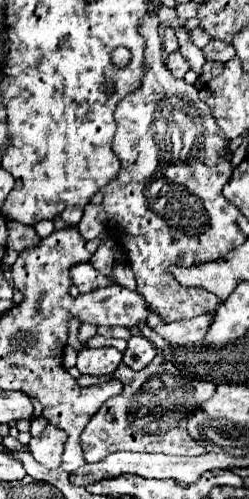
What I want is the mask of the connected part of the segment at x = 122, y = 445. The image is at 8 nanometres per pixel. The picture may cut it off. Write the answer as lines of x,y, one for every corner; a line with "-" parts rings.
157,355
145,369
133,371
125,363
113,373
113,379
123,383
123,391
105,401
101,409
91,417
87,429
81,433
81,445
85,459
97,463
115,451
139,451
139,453
165,453
165,455
201,455
205,449
187,437
181,429
181,421
187,421
199,401
211,397
215,385
211,381
199,381
185,377
171,361

